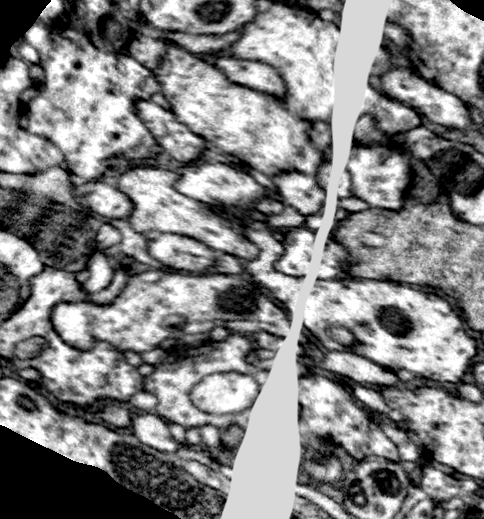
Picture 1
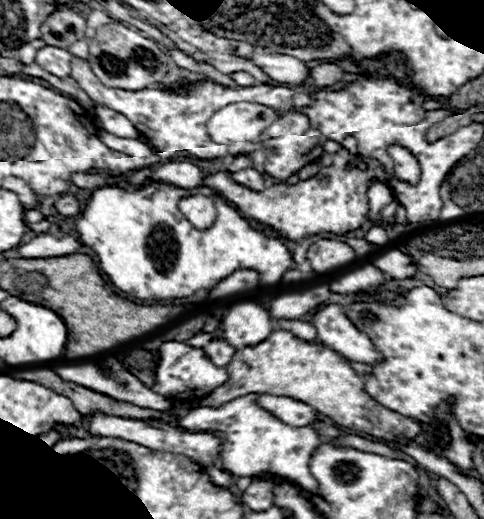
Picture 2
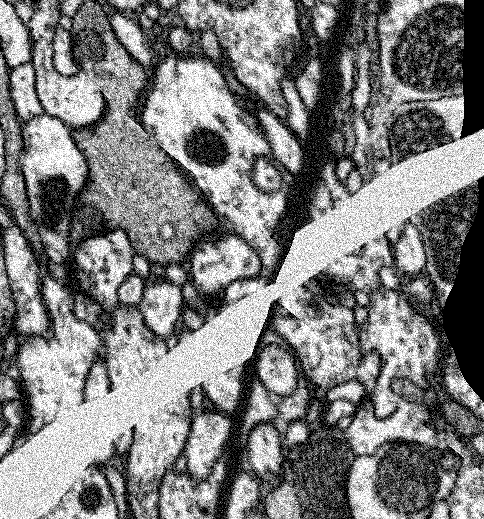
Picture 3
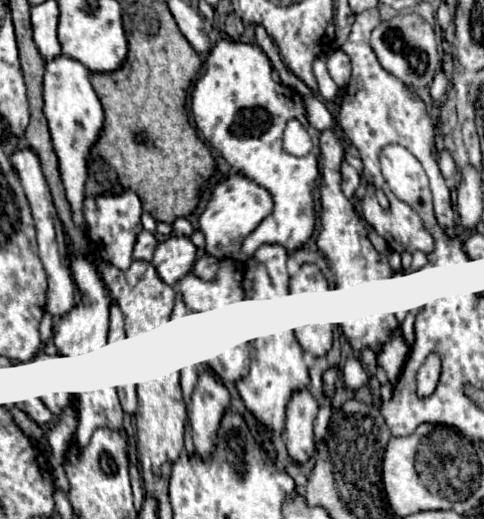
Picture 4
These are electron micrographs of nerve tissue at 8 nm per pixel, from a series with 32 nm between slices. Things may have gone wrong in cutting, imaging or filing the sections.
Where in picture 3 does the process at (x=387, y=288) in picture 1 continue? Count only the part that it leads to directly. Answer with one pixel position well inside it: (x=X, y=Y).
(x=203, y=134)

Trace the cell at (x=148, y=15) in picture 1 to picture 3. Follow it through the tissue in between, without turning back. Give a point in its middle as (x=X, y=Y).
(x=82, y=516)

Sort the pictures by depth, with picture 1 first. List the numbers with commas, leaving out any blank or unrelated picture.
1, 3, 2, 4

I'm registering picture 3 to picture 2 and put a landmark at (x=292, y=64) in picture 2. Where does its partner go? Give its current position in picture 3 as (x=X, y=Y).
(x=417, y=255)

